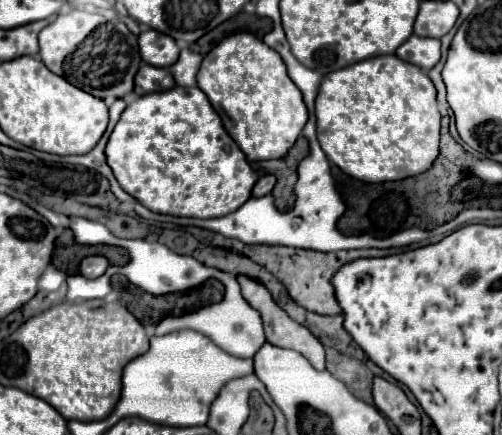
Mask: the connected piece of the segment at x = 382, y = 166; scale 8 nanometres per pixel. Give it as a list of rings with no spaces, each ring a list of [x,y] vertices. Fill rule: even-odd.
[[[374,56],[326,74],[316,98],[316,120],[318,142],[328,160],[362,182],[388,182],[418,176],[438,158],[440,112],[436,88],[422,68],[400,60],[398,56]]]

